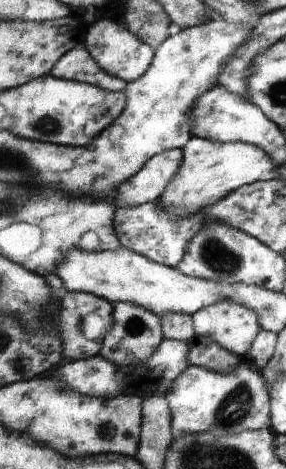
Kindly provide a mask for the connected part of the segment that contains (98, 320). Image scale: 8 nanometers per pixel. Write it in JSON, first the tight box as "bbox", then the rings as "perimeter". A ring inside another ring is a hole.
{"bbox":[56,290,113,361],"perimeter":[[[66,290],[60,299],[59,311],[56,317],[60,319],[62,358],[74,361],[100,355],[102,341],[112,329],[113,304],[92,293]]]}

